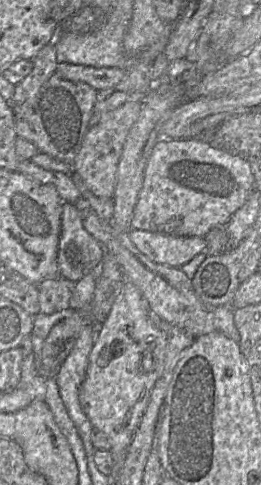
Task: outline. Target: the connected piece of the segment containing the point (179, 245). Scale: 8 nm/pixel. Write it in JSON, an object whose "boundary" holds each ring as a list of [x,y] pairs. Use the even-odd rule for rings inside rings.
{"boundary":[[[131,229],[127,233],[134,246],[152,262],[181,267],[206,250],[203,237],[177,237],[168,234]]]}

